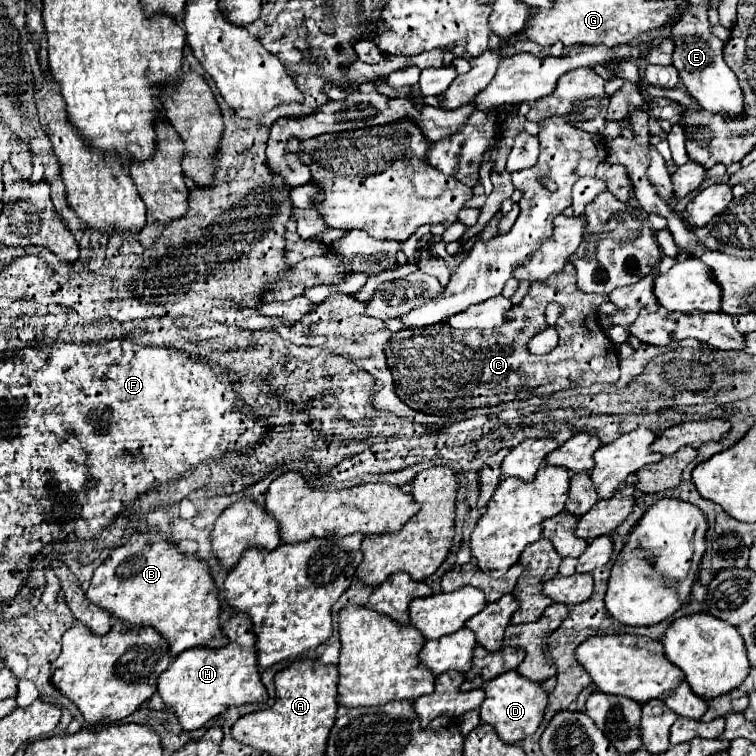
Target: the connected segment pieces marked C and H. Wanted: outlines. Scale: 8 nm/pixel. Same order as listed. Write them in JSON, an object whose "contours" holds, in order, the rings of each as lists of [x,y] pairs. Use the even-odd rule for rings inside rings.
{"contours":[[[[567,263],[567,267],[561,273],[551,275],[551,279],[545,279],[543,283],[531,283],[529,295],[517,307],[511,309],[511,319],[507,319],[503,327],[491,331],[459,331],[449,327],[447,323],[435,323],[423,329],[401,329],[393,333],[385,345],[385,357],[397,383],[397,395],[415,411],[451,415],[475,407],[493,407],[507,401],[515,401],[523,393],[533,393],[537,387],[551,387],[553,383],[563,383],[567,389],[575,385],[589,387],[599,381],[615,383],[619,379],[619,357],[615,345],[597,323],[597,307],[605,301],[605,295],[579,291],[575,287],[575,269],[571,263]],[[553,301],[565,307],[565,313],[555,325],[559,333],[559,345],[549,355],[531,355],[527,343],[533,335],[547,329],[545,307]]],[[[235,613],[223,625],[223,633],[227,633],[229,645],[219,647],[219,651],[207,651],[207,649],[183,651],[183,655],[179,655],[171,663],[171,667],[165,673],[161,673],[161,677],[159,677],[159,695],[163,697],[167,707],[171,707],[175,711],[175,715],[179,717],[179,723],[181,723],[181,727],[185,731],[199,729],[209,719],[221,715],[229,707],[239,707],[239,705],[245,705],[245,703],[267,703],[269,695],[267,695],[265,685],[261,683],[259,667],[255,667],[255,633],[251,631],[251,627],[253,627],[253,623],[251,623],[249,615]]]]}

